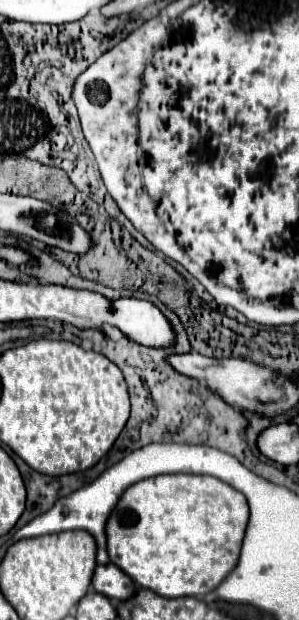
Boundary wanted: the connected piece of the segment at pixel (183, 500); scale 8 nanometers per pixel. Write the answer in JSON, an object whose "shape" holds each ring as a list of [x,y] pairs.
{"shape":[[[161,474],[129,486],[105,524],[109,560],[141,588],[165,598],[203,596],[211,592],[237,564],[241,540],[249,520],[249,506],[241,492],[213,476]]]}

